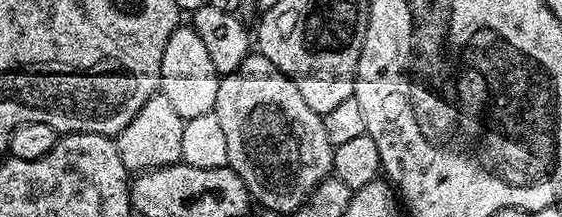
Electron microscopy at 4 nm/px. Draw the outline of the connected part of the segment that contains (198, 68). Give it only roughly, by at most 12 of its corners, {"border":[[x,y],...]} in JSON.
{"border":[[199,32],[163,48],[160,93],[188,120],[213,112],[221,78]]}

